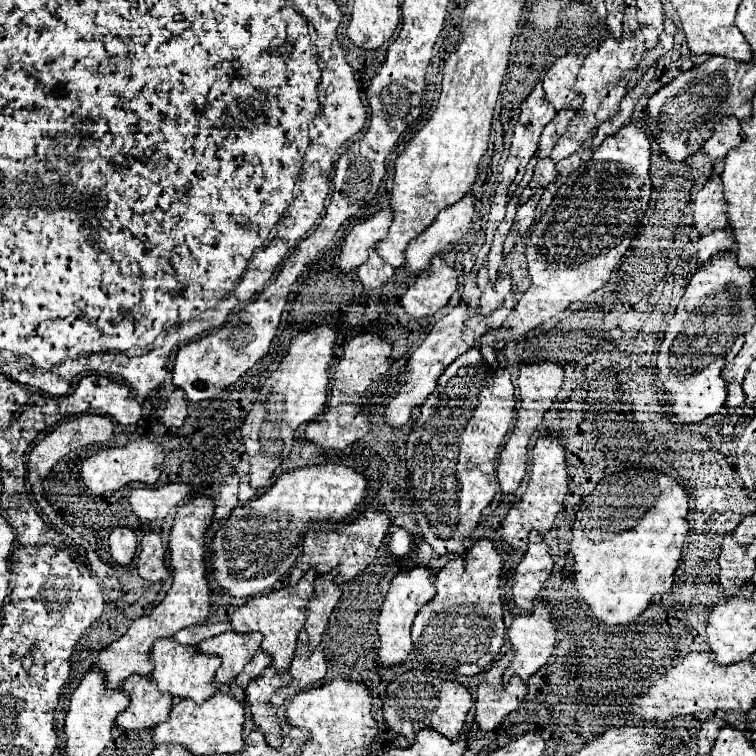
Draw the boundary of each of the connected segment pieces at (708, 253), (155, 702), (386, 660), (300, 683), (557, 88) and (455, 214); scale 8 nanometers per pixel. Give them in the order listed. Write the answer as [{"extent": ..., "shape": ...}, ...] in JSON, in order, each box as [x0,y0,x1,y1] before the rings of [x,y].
[{"extent":[697,228,735,266],"shape":[[[729,228],[725,230],[717,230],[713,234],[701,236],[699,240],[699,250],[697,250],[697,260],[699,266],[707,264],[713,256],[727,252],[727,250],[735,250],[735,242],[733,242],[733,232]]]},{"extent":[115,676,173,730],"shape":[[[139,676],[129,680],[129,700],[131,704],[127,710],[123,710],[115,720],[123,730],[151,728],[153,724],[163,722],[173,706],[171,696],[161,694],[149,678]]]},{"extent":[377,568,435,668],"shape":[[[415,568],[409,572],[401,572],[391,580],[385,602],[383,602],[381,612],[377,616],[377,630],[379,630],[379,642],[381,642],[379,658],[381,658],[381,664],[385,668],[391,668],[391,666],[407,660],[407,656],[413,648],[411,636],[409,636],[413,618],[417,616],[419,608],[425,606],[433,596],[435,596],[435,588],[431,582],[431,570],[429,568]]]},{"extent":[289,630,327,690],"shape":[[[305,630],[299,632],[299,640],[297,640],[297,650],[293,656],[293,662],[289,666],[289,674],[293,676],[293,682],[299,690],[311,688],[317,682],[321,682],[325,678],[327,666],[325,666],[325,656],[321,648],[309,650],[307,648],[307,634]]]},{"extent":[543,54,583,110],"shape":[[[567,54],[559,58],[543,78],[543,90],[547,102],[555,106],[555,110],[563,108],[579,108],[581,96],[575,92],[575,80],[583,58],[577,54]]]},{"extent":[405,194,473,276],"shape":[[[467,194],[451,208],[441,210],[433,220],[433,224],[427,230],[423,230],[415,240],[409,242],[405,250],[405,270],[411,276],[419,276],[421,272],[427,272],[433,256],[443,252],[453,240],[465,236],[473,220],[471,208],[473,208],[473,200]]]}]

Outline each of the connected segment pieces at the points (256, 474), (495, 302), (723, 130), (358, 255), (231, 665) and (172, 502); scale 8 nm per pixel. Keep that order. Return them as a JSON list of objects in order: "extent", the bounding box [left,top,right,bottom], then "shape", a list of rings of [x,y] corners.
[{"extent":[241,324,335,490],"shape":[[[329,324],[295,336],[279,368],[263,384],[261,400],[257,400],[253,410],[247,414],[241,436],[251,460],[249,478],[255,490],[267,486],[275,468],[289,456],[295,430],[323,412],[327,400],[327,368],[333,360],[333,342],[335,330]]]},{"extent":[478,277,511,316],"shape":[[[498,277],[495,284],[488,284],[480,299],[478,306],[478,314],[488,316],[491,312],[499,309],[504,302],[507,292],[510,292],[511,284],[507,284],[507,280],[501,282]]]},{"extent":[703,118,743,160],"shape":[[[721,118],[717,122],[715,134],[703,144],[703,152],[713,160],[723,160],[731,148],[741,144],[741,140],[743,140],[743,136],[741,136],[739,120]]]},{"extent":[335,208,393,272],"shape":[[[383,208],[375,216],[357,224],[345,238],[343,254],[335,260],[337,270],[351,272],[351,270],[359,268],[361,264],[365,264],[369,258],[369,250],[375,248],[375,244],[387,236],[391,218],[393,218],[393,212],[389,208]]]},{"extent":[197,632,261,684],"shape":[[[225,632],[213,638],[203,640],[197,650],[203,654],[215,654],[221,658],[221,666],[215,672],[217,684],[229,684],[253,658],[253,654],[259,650],[261,634],[237,634],[237,632]]]},{"extent":[129,484,191,520],"shape":[[[165,484],[161,488],[137,488],[129,496],[129,504],[139,520],[163,520],[171,508],[179,506],[191,494],[187,484]]]}]

